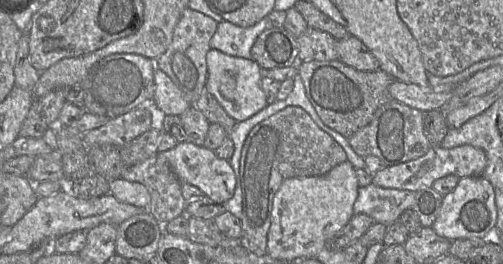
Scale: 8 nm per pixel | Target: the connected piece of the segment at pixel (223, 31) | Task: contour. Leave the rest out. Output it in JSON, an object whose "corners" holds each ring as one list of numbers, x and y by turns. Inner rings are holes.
{"corners":[[267,17,250,27,240,27,223,21,210,40,210,48,227,55,252,60,251,48,257,37,265,30,273,28]]}

